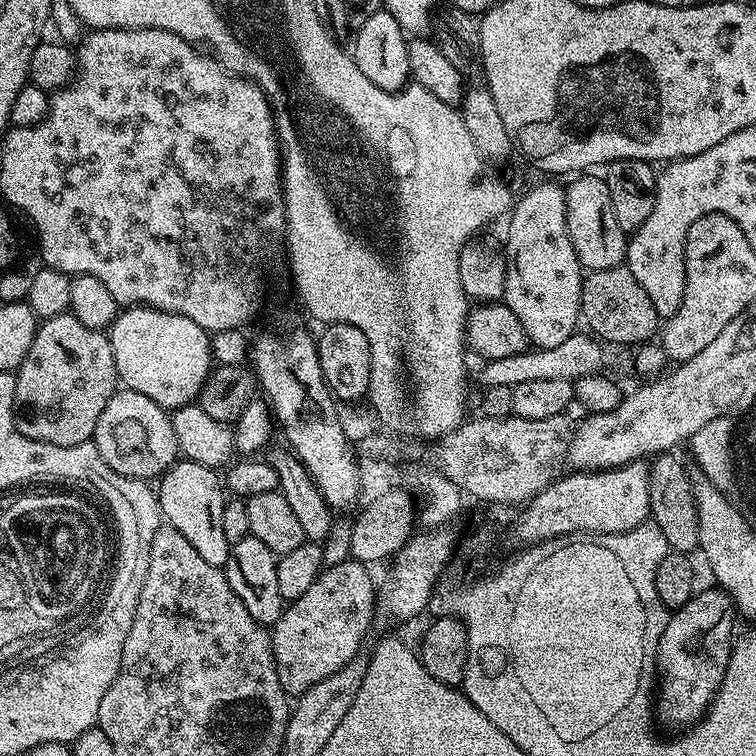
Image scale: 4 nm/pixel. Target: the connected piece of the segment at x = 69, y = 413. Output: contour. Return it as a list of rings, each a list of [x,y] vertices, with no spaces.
[[[71,314],[47,317],[37,327],[34,342],[14,373],[14,396],[17,401],[32,407],[32,421],[21,423],[19,430],[26,438],[54,446],[78,446],[92,440],[99,415],[106,402],[118,388],[116,363],[111,339],[101,329],[84,326]]]

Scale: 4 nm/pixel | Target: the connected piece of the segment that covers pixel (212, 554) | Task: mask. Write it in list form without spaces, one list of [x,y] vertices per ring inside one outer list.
[[[185,458],[177,459],[173,466],[159,477],[158,499],[160,501],[160,515],[166,521],[167,527],[178,530],[178,534],[182,534],[182,538],[186,538],[186,542],[190,542],[190,546],[194,546],[194,550],[198,550],[200,557],[206,562],[210,562],[210,566],[223,568],[228,560],[230,547],[226,542],[226,534],[222,530],[222,510],[224,509],[226,492],[222,487],[221,477],[219,480],[215,475],[217,473],[213,469],[197,461]]]

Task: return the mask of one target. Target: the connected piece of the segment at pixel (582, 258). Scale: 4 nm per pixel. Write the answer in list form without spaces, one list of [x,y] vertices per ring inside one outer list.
[[[580,174],[565,187],[564,205],[567,210],[567,232],[574,246],[575,256],[585,271],[600,271],[621,265],[627,257],[627,233],[614,217],[609,187],[603,177]]]

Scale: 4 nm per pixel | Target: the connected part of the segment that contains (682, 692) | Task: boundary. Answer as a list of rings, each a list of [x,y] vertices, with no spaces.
[[[719,587],[697,591],[686,606],[675,609],[668,617],[666,630],[656,651],[658,691],[655,693],[654,716],[672,730],[687,730],[704,719],[716,691],[728,669],[734,647],[732,623],[738,611],[731,597]]]

